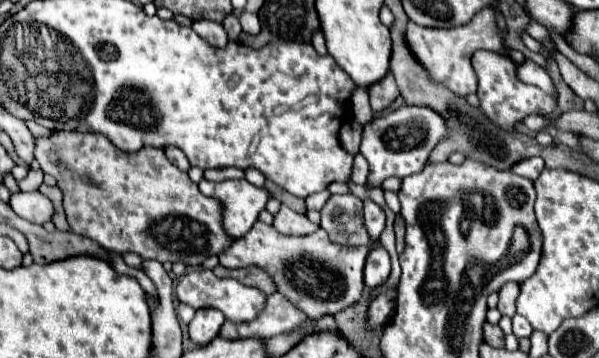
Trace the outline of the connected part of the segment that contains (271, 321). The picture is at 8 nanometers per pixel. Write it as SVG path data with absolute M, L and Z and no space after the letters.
M275 292L269 296L263 314L259 314L255 322L249 322L249 324L225 322L219 336L231 338L231 340L265 338L265 336L277 336L281 332L287 332L289 328L297 328L303 322L307 322L307 314L295 308L293 304L287 304L283 294Z

